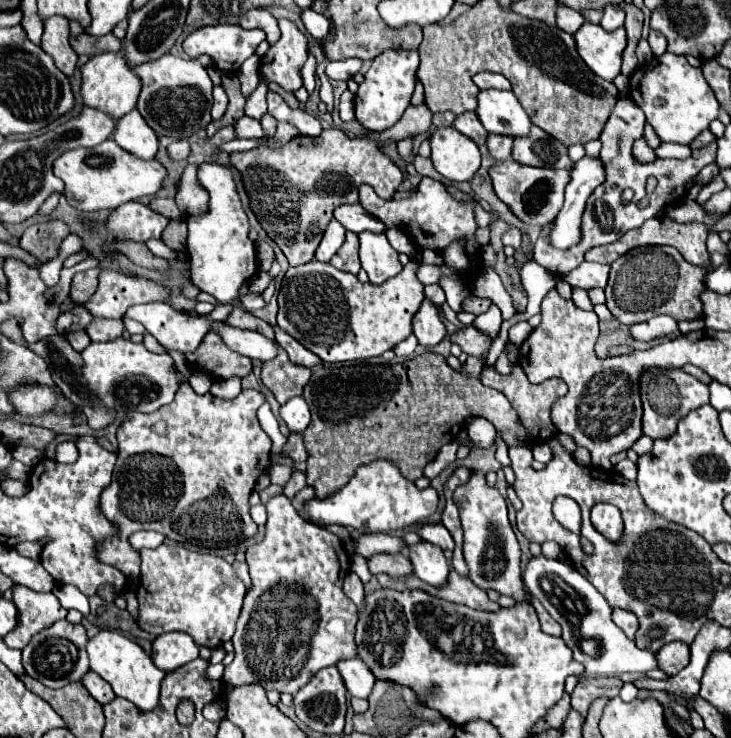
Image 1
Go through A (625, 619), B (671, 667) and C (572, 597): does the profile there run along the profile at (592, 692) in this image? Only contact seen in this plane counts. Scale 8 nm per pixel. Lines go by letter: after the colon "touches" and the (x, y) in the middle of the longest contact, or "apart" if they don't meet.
A: apart
B: apart
C: touches (599, 676)

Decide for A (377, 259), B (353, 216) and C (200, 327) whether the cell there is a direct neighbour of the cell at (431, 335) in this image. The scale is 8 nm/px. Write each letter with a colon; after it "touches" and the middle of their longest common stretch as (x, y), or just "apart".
A: apart
B: apart
C: apart

